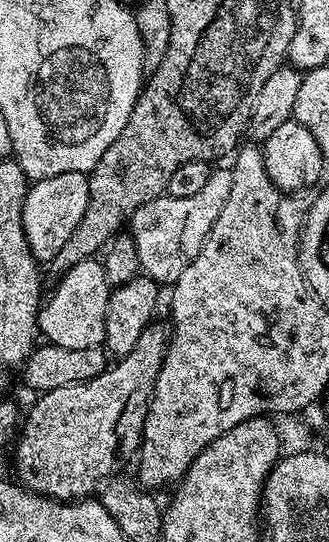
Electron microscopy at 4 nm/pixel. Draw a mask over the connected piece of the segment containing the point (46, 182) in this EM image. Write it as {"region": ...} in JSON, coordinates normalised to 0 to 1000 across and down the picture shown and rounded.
{"region":[[[191,319],[88,339],[85,358],[67,375],[67,419],[112,483],[155,485],[164,470],[188,463],[201,441],[213,441],[237,411],[249,411],[264,373],[267,328],[252,319]]]}

